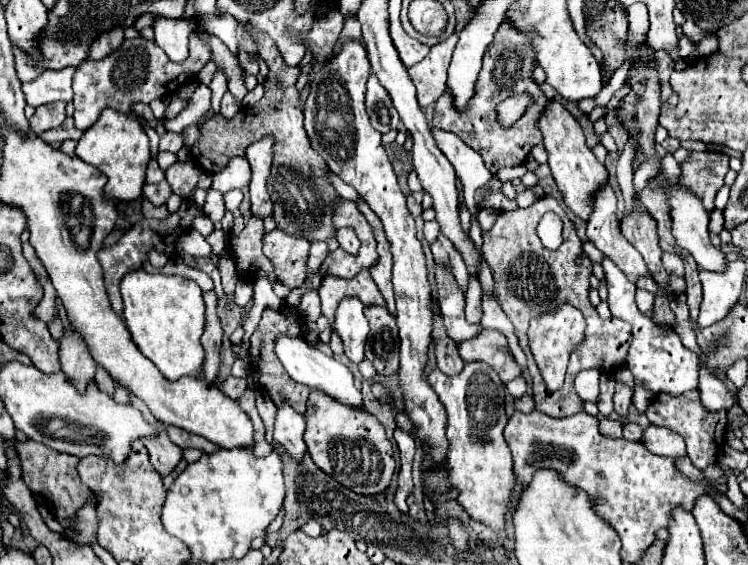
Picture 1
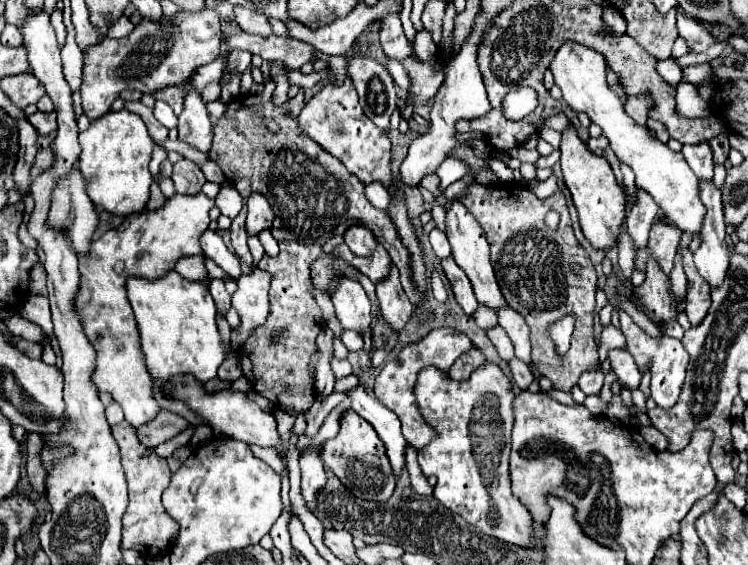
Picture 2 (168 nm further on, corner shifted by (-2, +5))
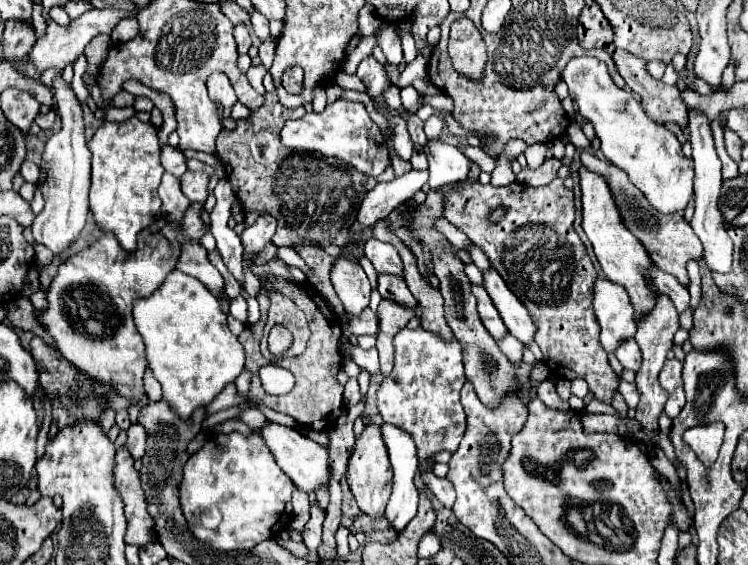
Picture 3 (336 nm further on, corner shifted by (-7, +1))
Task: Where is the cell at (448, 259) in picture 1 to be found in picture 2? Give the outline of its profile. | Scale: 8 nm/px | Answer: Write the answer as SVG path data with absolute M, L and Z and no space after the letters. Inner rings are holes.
M453 258L441 260L441 266L443 266L443 270L445 270L445 274L447 274L449 282L451 282L451 288L455 292L457 302L463 306L463 310L467 312L467 316L473 316L477 312L479 302L477 302L477 298L473 294L469 278L465 276L465 272L457 266L457 262Z

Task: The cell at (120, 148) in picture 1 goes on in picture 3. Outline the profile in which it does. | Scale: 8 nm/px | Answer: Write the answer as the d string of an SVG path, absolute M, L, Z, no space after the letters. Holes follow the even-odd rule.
M136 116L124 122L104 122L88 142L92 152L90 210L98 226L114 232L124 250L136 248L136 236L160 214L158 184L164 174L156 130Z

